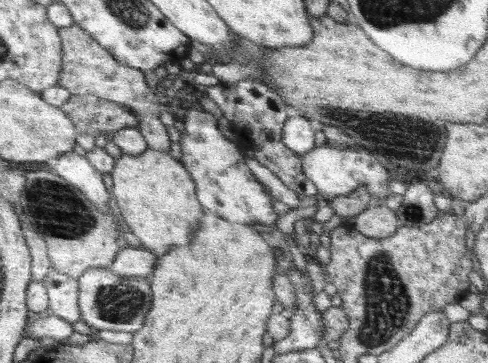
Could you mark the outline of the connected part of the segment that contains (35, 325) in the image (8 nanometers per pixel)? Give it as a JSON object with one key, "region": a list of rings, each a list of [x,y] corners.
{"region":[[[52,313],[35,315],[32,317],[27,332],[23,338],[36,338],[43,341],[60,342],[71,338],[75,334],[72,322]]]}

